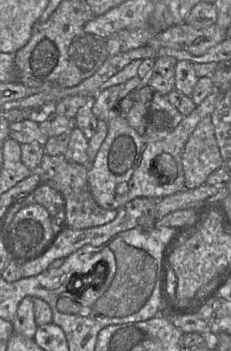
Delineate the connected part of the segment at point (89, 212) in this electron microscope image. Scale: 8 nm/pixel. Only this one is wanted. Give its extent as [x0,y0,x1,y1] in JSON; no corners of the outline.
[38,154,117,229]

